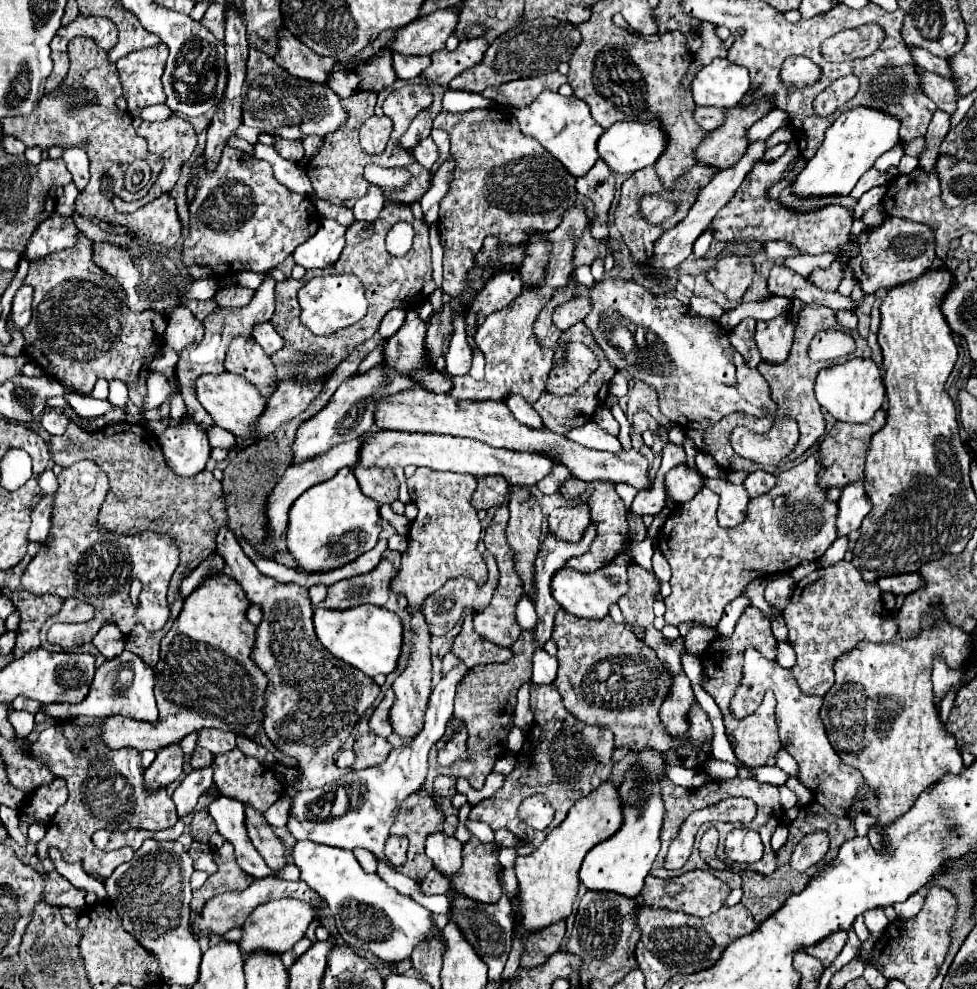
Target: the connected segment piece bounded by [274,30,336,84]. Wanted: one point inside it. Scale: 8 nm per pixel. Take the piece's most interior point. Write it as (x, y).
(295, 57)

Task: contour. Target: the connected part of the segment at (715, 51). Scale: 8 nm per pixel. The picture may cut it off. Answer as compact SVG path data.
M710 22L702 24L700 38L702 38L702 48L696 52L696 60L702 66L710 64L714 58L726 58L728 56L728 48L724 48L724 42L716 36L714 26Z

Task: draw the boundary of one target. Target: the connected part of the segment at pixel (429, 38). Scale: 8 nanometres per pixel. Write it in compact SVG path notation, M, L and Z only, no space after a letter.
M446 8L442 12L428 14L426 18L414 20L406 28L398 28L388 50L404 56L422 56L436 50L444 50L444 44L458 24L458 8Z

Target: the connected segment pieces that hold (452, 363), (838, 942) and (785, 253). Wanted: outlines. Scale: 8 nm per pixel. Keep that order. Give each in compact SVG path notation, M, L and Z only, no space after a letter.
M456 314L453 322L455 333L452 335L450 348L448 348L448 354L446 354L446 366L448 366L448 372L452 376L462 376L470 370L472 352L470 352L470 346L466 340L465 316L463 314Z
M834 932L834 936L828 936L828 940L822 940L822 944L816 944L806 952L810 952L814 958L818 958L824 964L824 968L828 968L834 962L834 958L842 952L846 940L848 940L848 932Z
M766 242L764 248L766 248L766 256L770 260L790 258L790 256L796 256L798 254L798 248L794 248L792 244L786 244L786 242Z

